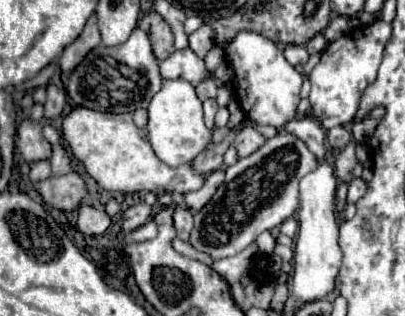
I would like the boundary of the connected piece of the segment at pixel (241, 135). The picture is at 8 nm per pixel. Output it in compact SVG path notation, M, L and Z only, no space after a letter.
M244 126L244 128L238 132L236 140L234 140L234 146L236 146L236 150L238 150L238 158L250 156L250 154L256 152L264 142L266 142L266 140L264 140L264 136L262 136L258 130L254 130L252 126Z

